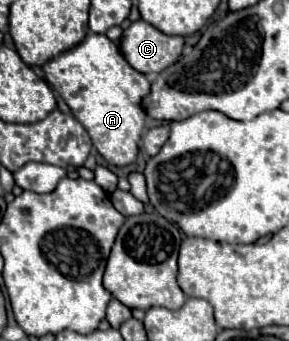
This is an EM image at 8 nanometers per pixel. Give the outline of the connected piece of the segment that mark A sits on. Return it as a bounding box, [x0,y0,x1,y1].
[43,31,151,167]

